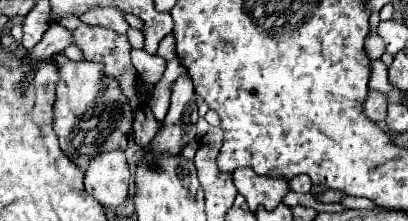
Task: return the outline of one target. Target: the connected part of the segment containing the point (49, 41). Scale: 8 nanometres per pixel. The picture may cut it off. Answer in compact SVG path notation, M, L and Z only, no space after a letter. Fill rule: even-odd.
M59 24L52 25L33 49L27 49L25 61L33 63L39 59L49 59L55 53L61 53L67 45L71 45L71 33Z

